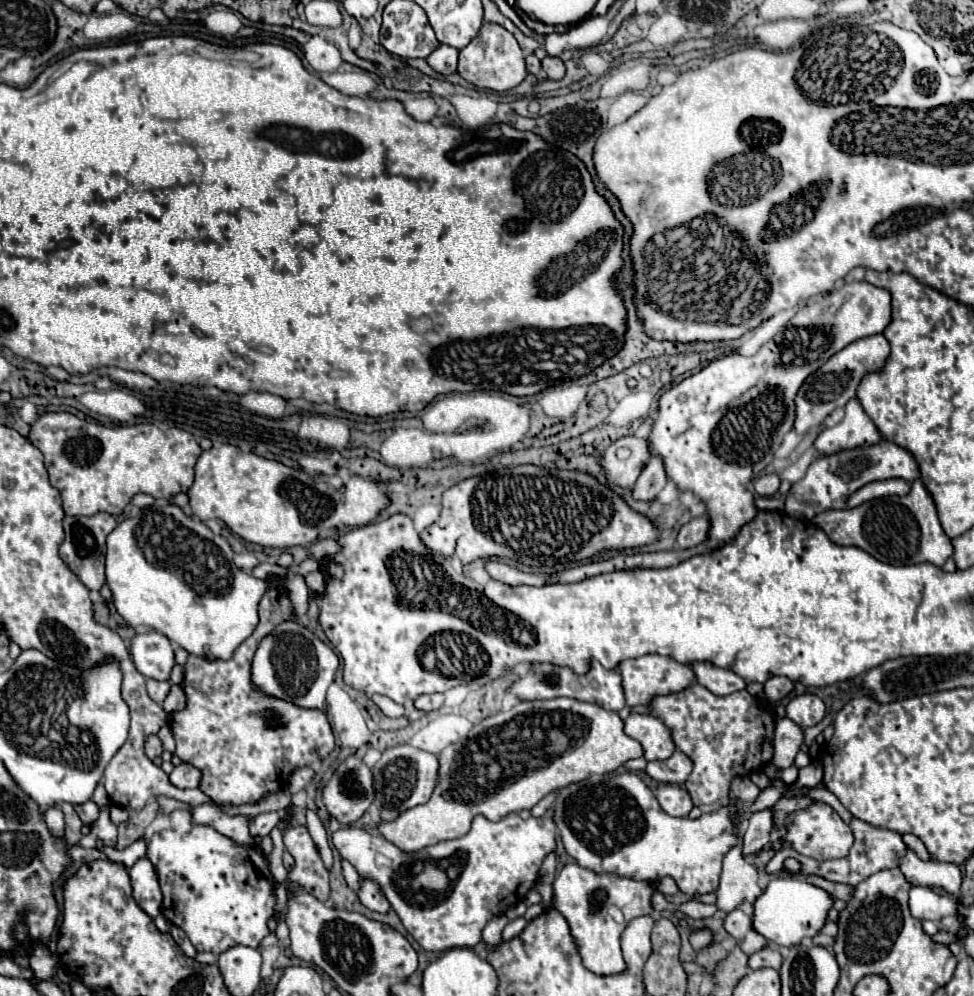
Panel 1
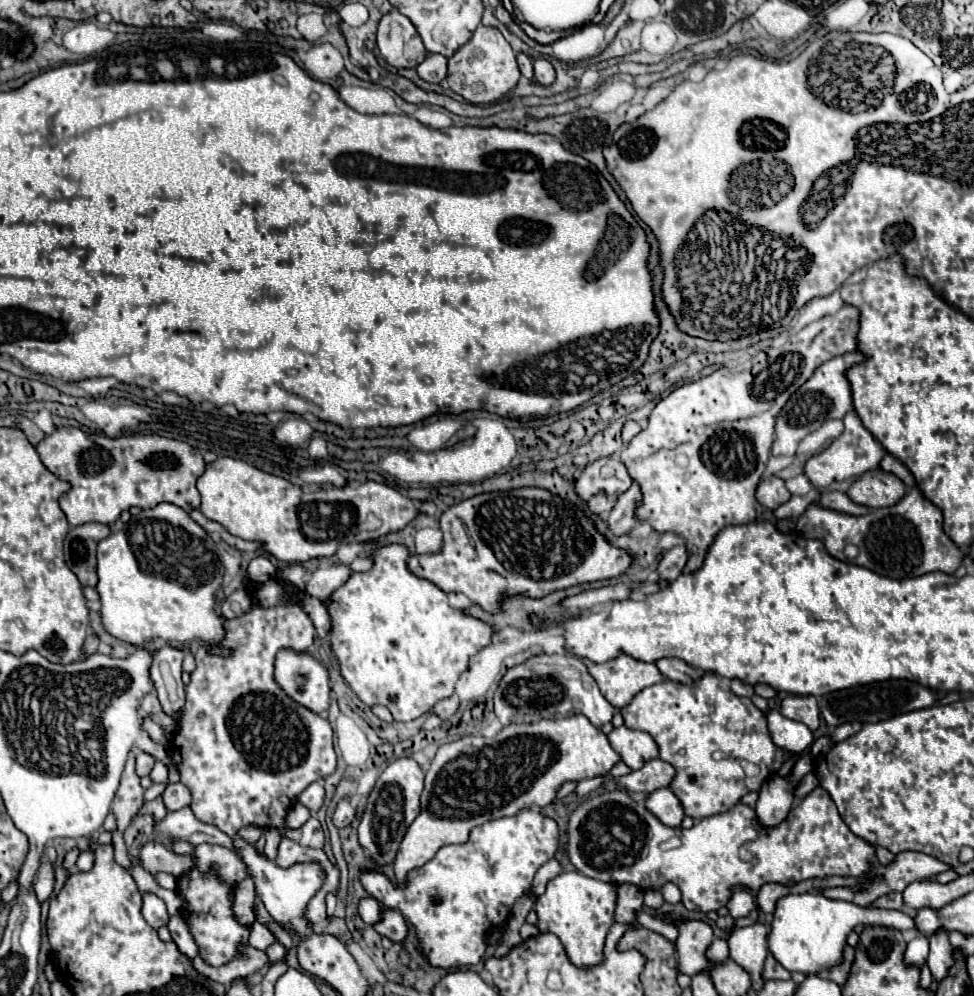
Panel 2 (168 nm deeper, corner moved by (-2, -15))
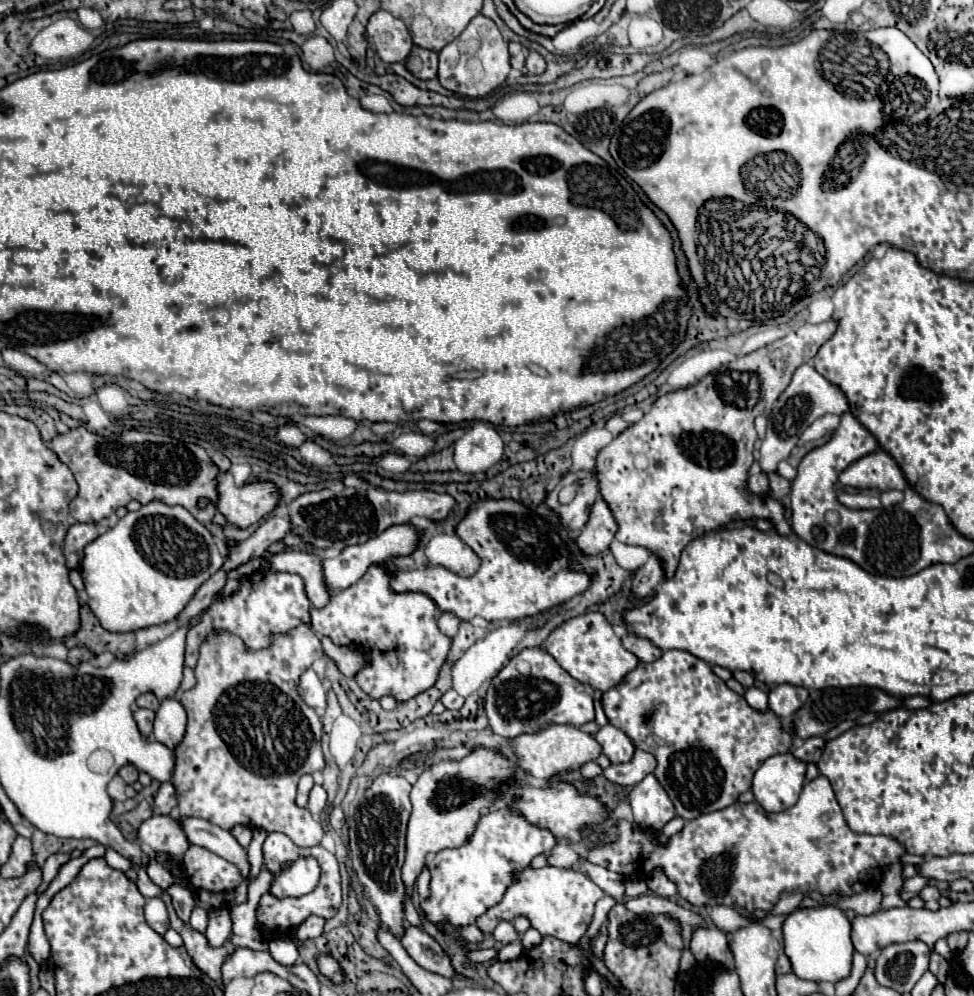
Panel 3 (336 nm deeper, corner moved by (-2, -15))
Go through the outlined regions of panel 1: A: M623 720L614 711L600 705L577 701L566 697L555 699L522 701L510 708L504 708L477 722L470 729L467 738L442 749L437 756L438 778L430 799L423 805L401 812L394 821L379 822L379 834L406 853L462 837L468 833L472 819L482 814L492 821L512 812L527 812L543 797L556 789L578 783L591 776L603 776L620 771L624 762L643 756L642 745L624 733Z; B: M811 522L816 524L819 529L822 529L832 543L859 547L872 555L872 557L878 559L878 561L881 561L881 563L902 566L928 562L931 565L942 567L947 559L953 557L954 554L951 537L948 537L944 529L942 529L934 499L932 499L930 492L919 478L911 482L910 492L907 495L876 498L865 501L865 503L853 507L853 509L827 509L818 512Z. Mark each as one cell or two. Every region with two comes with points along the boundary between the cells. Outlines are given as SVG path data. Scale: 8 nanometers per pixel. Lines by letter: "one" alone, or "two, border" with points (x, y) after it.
A: one
B: one

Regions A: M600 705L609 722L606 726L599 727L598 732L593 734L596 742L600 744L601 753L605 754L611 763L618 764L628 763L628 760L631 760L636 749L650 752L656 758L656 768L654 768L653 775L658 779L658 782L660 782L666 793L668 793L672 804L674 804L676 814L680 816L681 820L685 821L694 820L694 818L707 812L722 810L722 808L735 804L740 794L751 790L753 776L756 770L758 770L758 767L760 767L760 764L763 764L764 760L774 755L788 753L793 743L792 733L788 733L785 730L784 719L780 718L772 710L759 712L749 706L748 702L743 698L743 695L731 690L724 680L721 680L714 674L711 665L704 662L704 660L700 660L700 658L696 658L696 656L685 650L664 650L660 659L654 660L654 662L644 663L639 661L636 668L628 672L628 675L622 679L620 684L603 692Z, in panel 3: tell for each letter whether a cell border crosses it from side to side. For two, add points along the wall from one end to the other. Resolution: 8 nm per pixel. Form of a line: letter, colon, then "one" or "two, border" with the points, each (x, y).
A: two, border (609, 724), (611, 723), (617, 727), (636, 748)

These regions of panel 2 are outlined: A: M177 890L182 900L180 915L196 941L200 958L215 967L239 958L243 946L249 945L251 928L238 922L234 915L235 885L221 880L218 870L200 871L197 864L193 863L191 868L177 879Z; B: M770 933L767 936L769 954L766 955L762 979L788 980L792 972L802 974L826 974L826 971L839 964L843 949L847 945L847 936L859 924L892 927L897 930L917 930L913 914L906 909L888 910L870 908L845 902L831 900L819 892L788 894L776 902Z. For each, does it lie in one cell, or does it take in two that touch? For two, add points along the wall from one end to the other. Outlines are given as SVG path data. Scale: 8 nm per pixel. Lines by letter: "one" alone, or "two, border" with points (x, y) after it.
A: one
B: two, border (769, 953), (780, 963), (790, 973)

